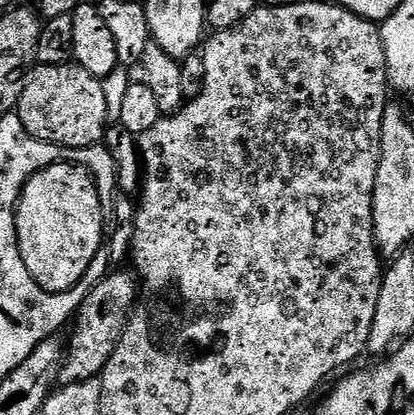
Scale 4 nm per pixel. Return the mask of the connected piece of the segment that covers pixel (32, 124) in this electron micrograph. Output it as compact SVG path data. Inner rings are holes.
M75 64L37 65L24 84L18 113L30 136L63 146L65 151L103 143L110 126L103 81Z

